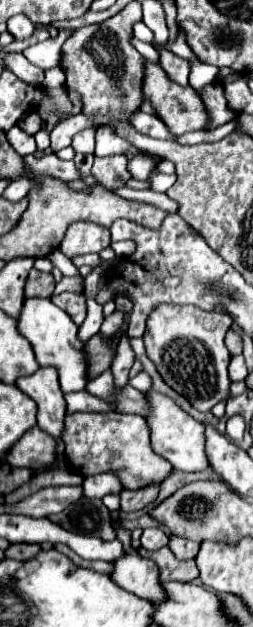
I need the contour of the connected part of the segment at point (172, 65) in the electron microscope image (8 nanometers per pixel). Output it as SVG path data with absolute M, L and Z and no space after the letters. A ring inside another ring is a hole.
M160 52L160 62L162 62L162 68L166 70L166 74L170 74L170 78L174 78L174 82L186 86L188 84L188 74L190 74L190 68L192 64L184 58L178 58L174 56L172 52Z

